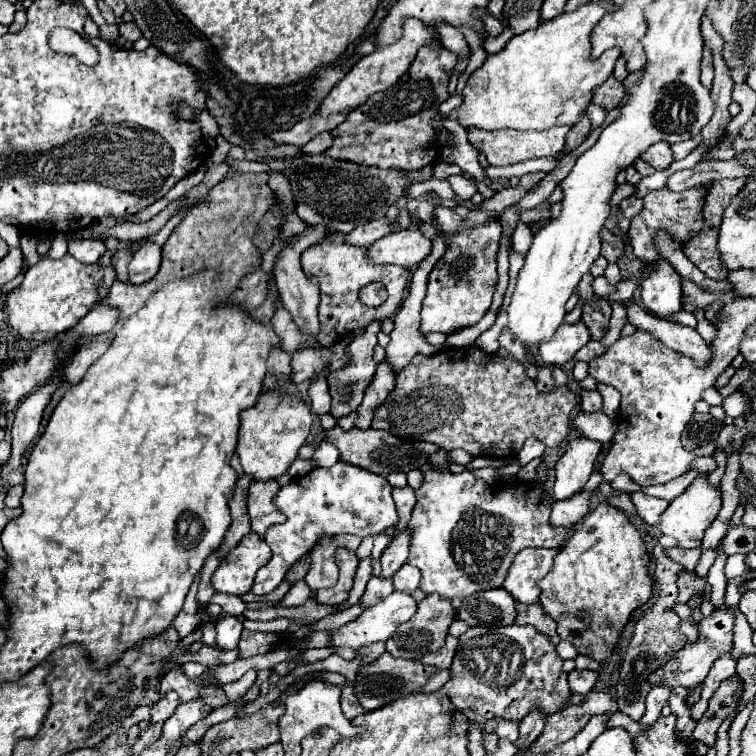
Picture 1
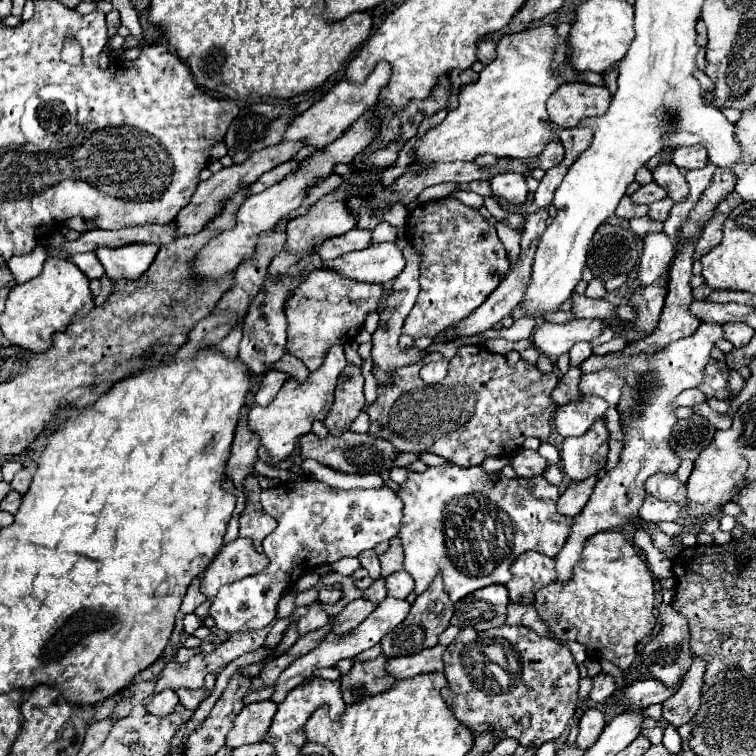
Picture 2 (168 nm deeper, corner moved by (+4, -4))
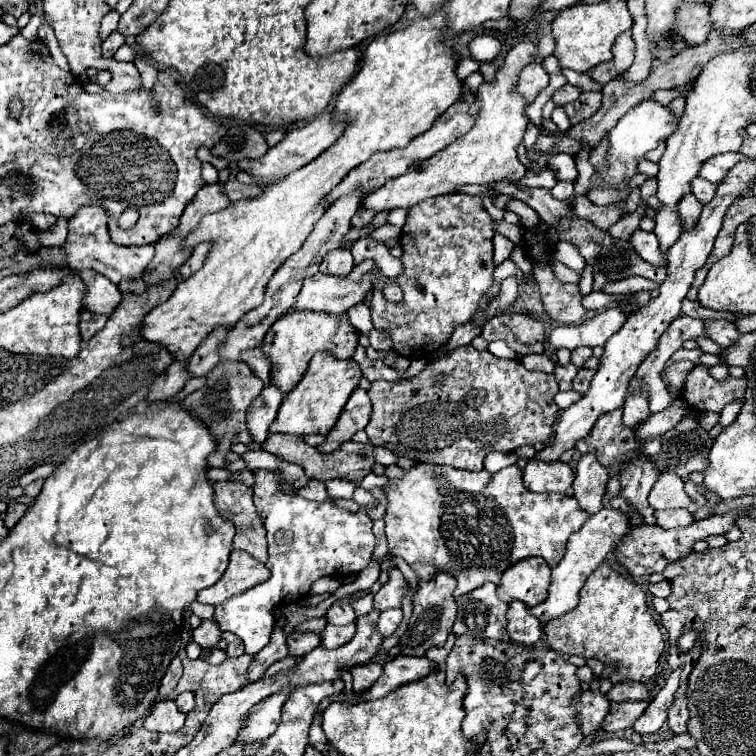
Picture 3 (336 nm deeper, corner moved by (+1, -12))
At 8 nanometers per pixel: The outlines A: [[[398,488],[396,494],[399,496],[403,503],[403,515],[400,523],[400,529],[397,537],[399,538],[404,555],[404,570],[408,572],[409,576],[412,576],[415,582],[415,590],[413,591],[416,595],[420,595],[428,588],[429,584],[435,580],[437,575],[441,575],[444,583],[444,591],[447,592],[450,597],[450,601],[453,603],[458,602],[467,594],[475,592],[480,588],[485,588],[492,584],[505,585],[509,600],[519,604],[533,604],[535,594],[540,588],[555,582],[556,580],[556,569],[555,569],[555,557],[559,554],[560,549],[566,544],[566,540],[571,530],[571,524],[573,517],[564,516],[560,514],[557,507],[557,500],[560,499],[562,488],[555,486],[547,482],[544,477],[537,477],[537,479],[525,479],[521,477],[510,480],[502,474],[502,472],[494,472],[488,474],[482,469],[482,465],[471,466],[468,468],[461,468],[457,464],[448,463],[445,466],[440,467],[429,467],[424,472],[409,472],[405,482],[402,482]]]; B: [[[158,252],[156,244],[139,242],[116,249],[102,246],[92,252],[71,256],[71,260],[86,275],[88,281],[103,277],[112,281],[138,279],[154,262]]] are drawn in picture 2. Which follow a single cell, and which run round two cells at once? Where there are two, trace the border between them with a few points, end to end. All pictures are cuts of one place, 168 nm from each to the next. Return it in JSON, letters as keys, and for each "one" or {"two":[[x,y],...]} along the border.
{"A":{"two":[[554,559],[539,551],[524,551],[509,566],[510,576],[505,584]]},"B":{"two":[[94,251],[93,253],[101,263],[105,276]]}}

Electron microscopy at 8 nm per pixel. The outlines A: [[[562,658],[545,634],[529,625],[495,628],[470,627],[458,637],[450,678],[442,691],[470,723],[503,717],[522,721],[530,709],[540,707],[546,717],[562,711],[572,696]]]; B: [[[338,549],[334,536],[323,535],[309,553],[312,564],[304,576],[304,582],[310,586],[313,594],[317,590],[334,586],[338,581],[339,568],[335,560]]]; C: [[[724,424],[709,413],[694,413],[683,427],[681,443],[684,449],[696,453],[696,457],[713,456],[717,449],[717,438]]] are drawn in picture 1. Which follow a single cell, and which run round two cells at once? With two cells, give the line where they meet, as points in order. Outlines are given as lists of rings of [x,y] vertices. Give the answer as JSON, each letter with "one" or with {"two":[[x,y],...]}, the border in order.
{"A":"one","B":"one","C":"one"}

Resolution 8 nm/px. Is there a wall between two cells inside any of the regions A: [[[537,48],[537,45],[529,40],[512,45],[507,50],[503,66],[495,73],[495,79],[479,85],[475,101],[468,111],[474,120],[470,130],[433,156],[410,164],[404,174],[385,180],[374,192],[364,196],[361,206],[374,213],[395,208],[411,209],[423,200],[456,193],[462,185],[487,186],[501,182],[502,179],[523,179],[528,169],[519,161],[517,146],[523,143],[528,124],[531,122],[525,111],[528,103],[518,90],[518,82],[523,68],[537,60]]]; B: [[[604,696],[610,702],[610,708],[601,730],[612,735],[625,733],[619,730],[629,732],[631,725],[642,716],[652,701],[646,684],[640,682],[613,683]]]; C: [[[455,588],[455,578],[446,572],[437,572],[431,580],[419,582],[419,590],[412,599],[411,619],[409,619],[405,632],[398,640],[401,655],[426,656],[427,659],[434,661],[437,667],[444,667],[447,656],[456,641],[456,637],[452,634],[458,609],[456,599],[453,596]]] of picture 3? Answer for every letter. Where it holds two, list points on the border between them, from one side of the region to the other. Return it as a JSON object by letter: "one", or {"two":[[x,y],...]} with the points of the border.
{"A":"one","B":{"two":[[649,701],[645,699],[625,699],[610,703]]},"C":{"two":[[451,632],[442,645],[432,647],[426,655]]}}

